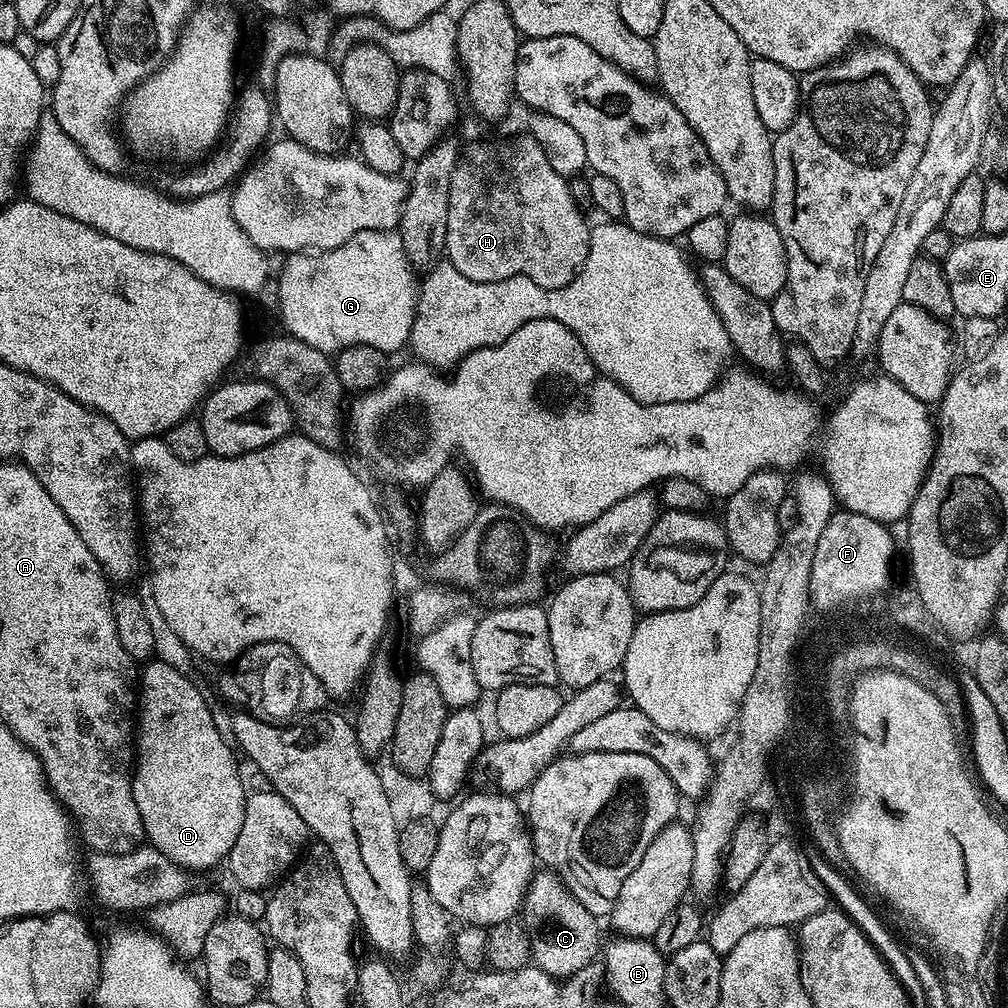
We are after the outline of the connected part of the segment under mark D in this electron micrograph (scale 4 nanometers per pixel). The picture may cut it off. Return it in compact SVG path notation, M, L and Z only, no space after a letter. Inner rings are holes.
M153 658L143 665L138 672L138 731L134 736L134 771L132 774L132 793L134 803L138 806L138 814L142 814L142 826L147 843L151 847L157 848L166 858L170 858L185 870L192 868L212 868L216 863L227 861L231 853L231 847L237 841L238 834L241 833L243 822L244 804L246 799L246 789L240 781L240 768L236 765L237 753L233 745L220 733L220 728L216 725L216 720L212 717L212 712L208 709L208 700L200 693L200 688L184 672L179 672L172 664L167 664L161 658Z

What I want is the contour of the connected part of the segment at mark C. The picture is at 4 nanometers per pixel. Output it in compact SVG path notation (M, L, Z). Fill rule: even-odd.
M551 870L537 871L528 883L528 889L524 891L522 924L527 929L529 942L532 944L531 959L536 967L548 975L557 978L572 976L601 955L602 939L600 940L600 928L596 925L599 924L597 917L592 916L590 910L586 910L582 902L578 902L578 898L574 898L567 884L563 884L559 876Z

